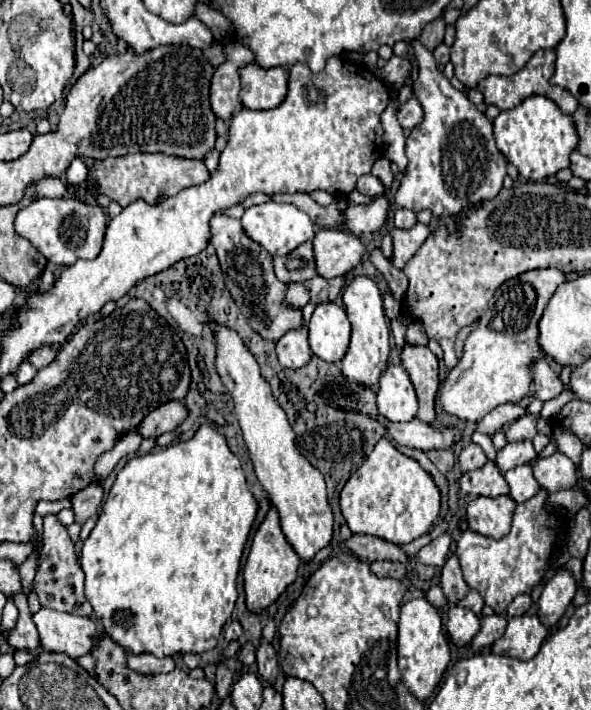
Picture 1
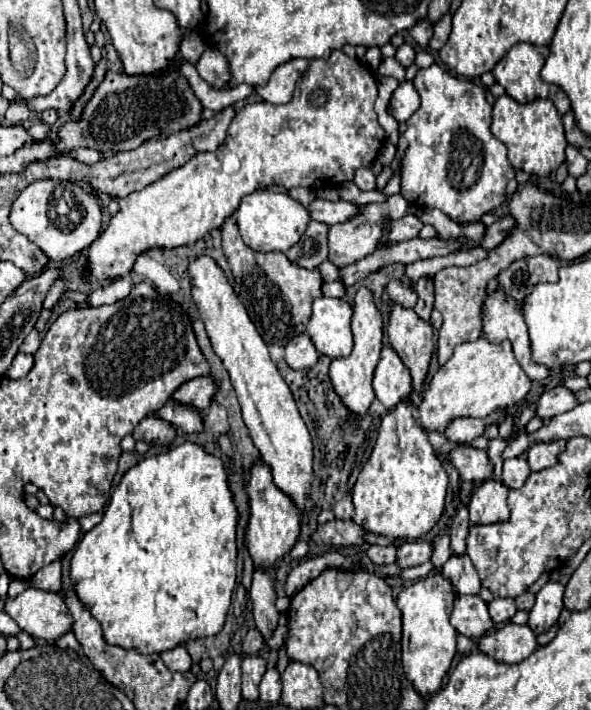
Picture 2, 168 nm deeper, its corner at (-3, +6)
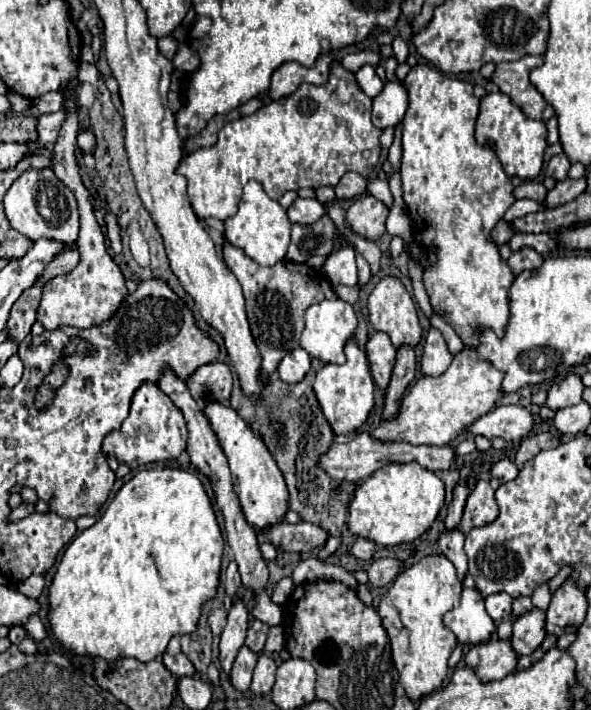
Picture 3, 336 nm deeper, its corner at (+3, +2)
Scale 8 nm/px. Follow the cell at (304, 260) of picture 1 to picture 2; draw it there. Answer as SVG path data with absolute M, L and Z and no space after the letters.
M311 221L301 235L299 243L295 243L285 255L305 269L315 269L319 263L327 259L327 231L329 227L319 221Z

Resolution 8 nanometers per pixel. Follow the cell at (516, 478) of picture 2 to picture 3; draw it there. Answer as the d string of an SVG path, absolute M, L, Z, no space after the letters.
M501 459L501 461L497 461L497 463L491 467L491 477L499 479L499 481L503 481L503 483L513 481L517 475L519 475L519 469L517 469L517 465L515 465L513 461L509 461L509 459Z

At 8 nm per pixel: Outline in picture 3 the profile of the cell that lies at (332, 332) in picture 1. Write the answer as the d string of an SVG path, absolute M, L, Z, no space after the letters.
M325 299L321 303L311 305L305 311L305 329L301 333L301 341L299 345L315 359L323 361L323 363L345 363L345 353L343 353L343 345L345 341L353 335L357 327L357 317L353 307L343 301L343 299Z

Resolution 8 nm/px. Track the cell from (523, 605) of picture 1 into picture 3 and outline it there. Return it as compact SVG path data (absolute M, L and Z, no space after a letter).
M517 597L517 599L513 599L513 615L515 615L515 617L525 615L525 613L529 613L531 609L533 609L533 603L531 603L529 597Z

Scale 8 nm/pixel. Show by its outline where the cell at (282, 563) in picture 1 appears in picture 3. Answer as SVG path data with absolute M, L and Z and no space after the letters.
M207 403L205 413L223 447L223 453L229 459L229 469L233 475L233 489L239 497L245 521L257 531L265 531L265 529L271 529L283 523L285 513L289 511L289 493L287 493L283 475L273 455L267 451L265 443L259 437L255 437L255 433L243 423L243 419L231 407L225 407L219 403Z

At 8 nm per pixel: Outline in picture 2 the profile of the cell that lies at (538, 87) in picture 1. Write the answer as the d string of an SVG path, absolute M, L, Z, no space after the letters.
M517 43L517 45L511 47L509 53L493 67L491 73L493 73L495 81L505 87L507 95L511 95L517 103L523 103L523 105L525 105L525 103L531 103L531 101L535 101L535 99L551 99L553 105L557 107L559 115L565 115L565 113L569 111L569 107L571 107L569 97L567 97L563 91L559 91L559 89L557 89L557 91L551 89L551 85L545 83L545 81L539 77L539 71L541 71L541 67L543 67L547 55L549 55L549 47L537 47L537 45L531 45L531 43Z

